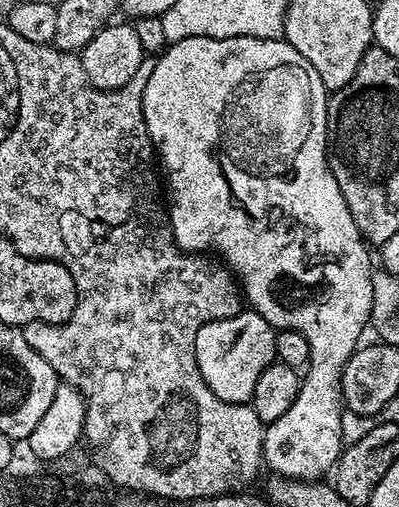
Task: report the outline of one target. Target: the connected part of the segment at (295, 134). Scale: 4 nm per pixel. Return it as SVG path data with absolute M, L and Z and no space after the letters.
M240 35L237 39L216 39L215 37L187 37L178 43L169 43L165 50L156 56L153 72L147 81L147 89L143 89L143 117L147 125L147 133L149 134L149 142L152 150L161 158L160 170L163 172L163 179L169 182L169 191L167 187L167 215L169 211L169 227L173 230L171 235L172 242L176 243L182 251L186 253L209 253L213 251L223 260L230 272L239 280L240 290L243 292L244 298L247 300L248 306L252 310L258 311L266 321L277 331L294 331L295 333L303 333L303 338L307 341L307 345L311 345L311 357L309 358L308 367L304 368L301 388L295 397L295 405L291 405L291 409L287 409L287 413L283 413L283 417L279 417L279 421L268 424L265 429L265 453L263 456L264 462L267 464L268 470L275 475L283 477L291 477L292 479L303 479L306 481L321 481L326 478L336 468L337 459L341 456L343 450L343 440L340 431L340 419L343 412L343 404L341 401L341 374L347 365L347 361L357 350L362 342L361 334L365 331L365 326L370 326L373 318L373 272L374 264L369 264L369 251L364 239L362 239L359 229L355 225L355 221L351 217L351 213L347 209L347 201L343 199L343 193L339 189L339 181L335 181L333 171L329 168L329 160L327 158L327 92L323 81L319 81L319 73L315 73L315 69L311 69L311 61L307 61L307 57L303 57L294 49L290 43L285 42L284 38L280 39L256 39L250 35Z

